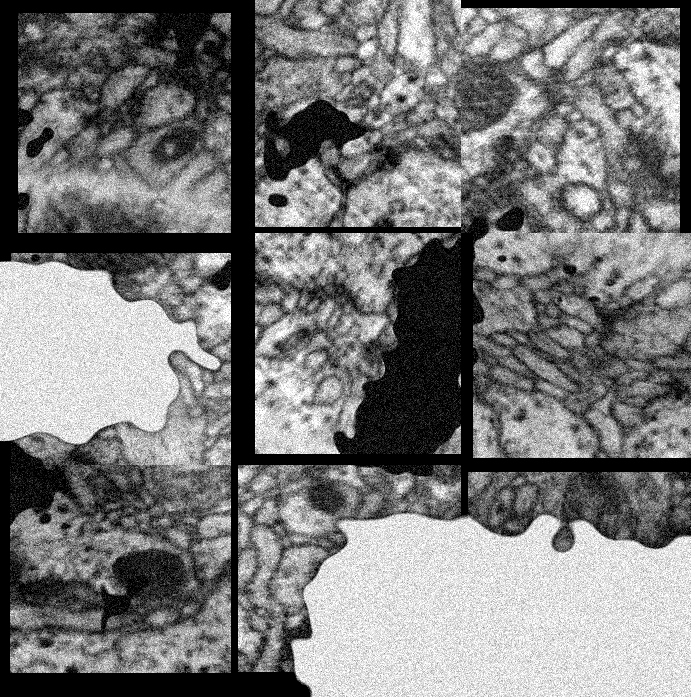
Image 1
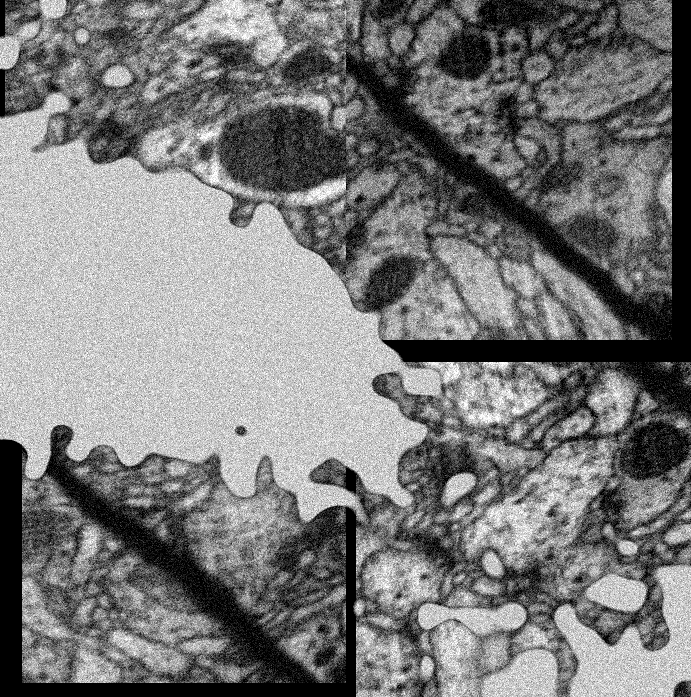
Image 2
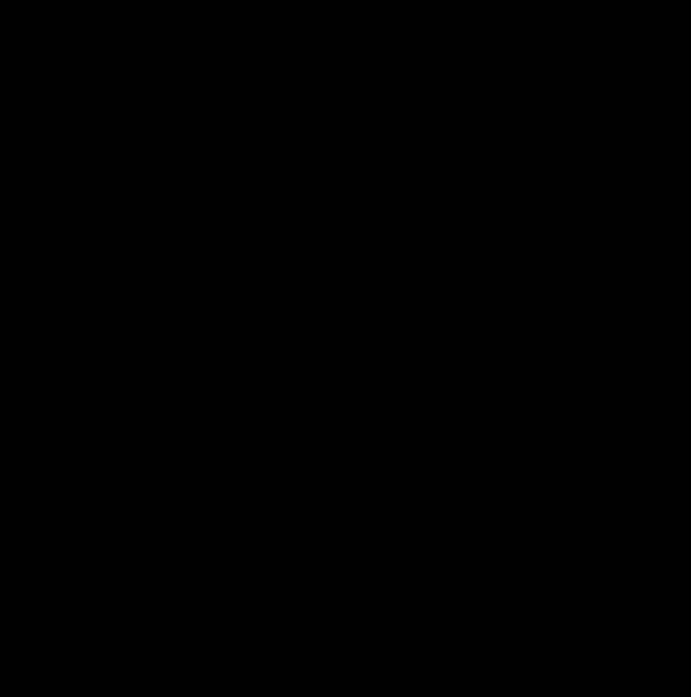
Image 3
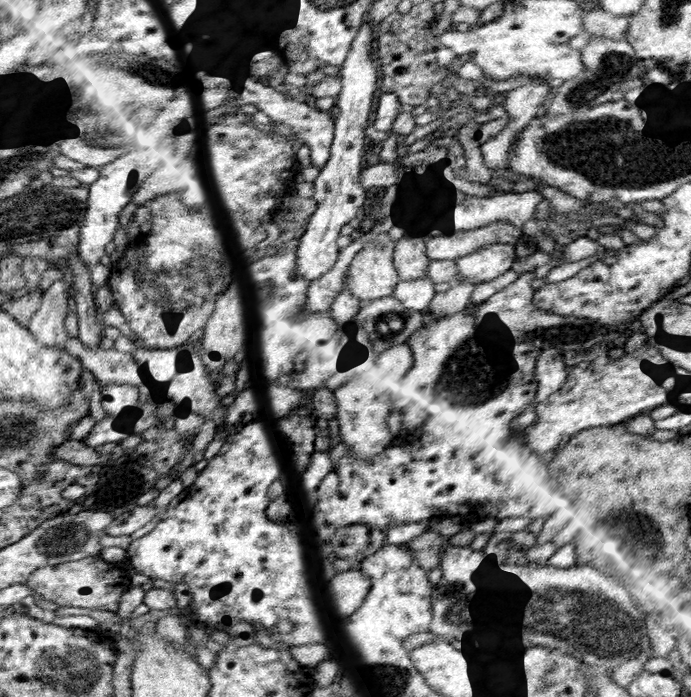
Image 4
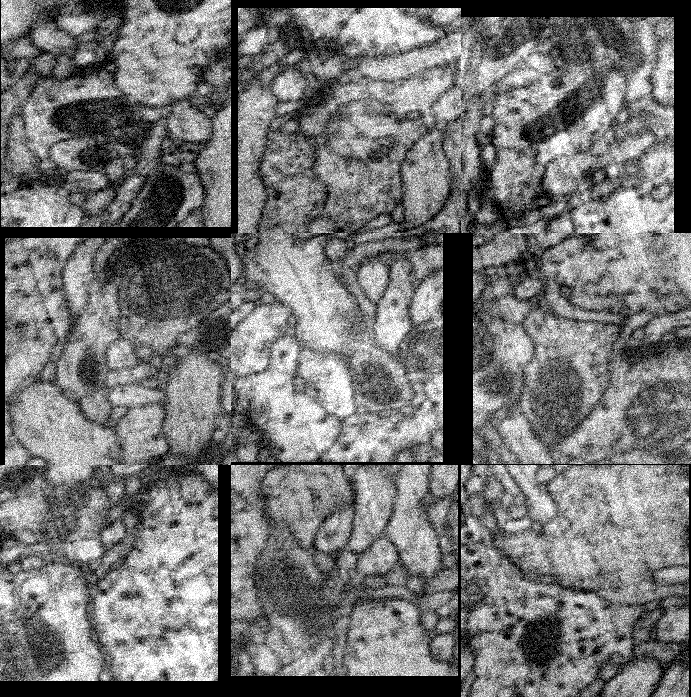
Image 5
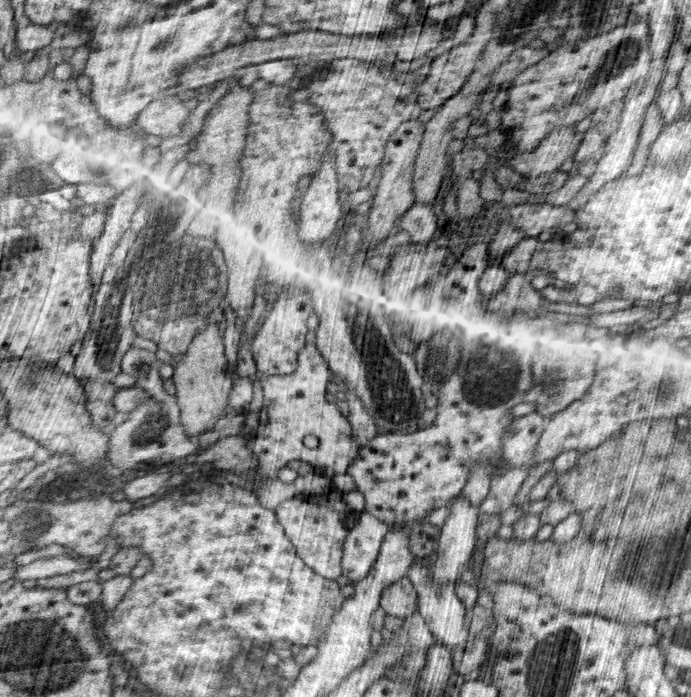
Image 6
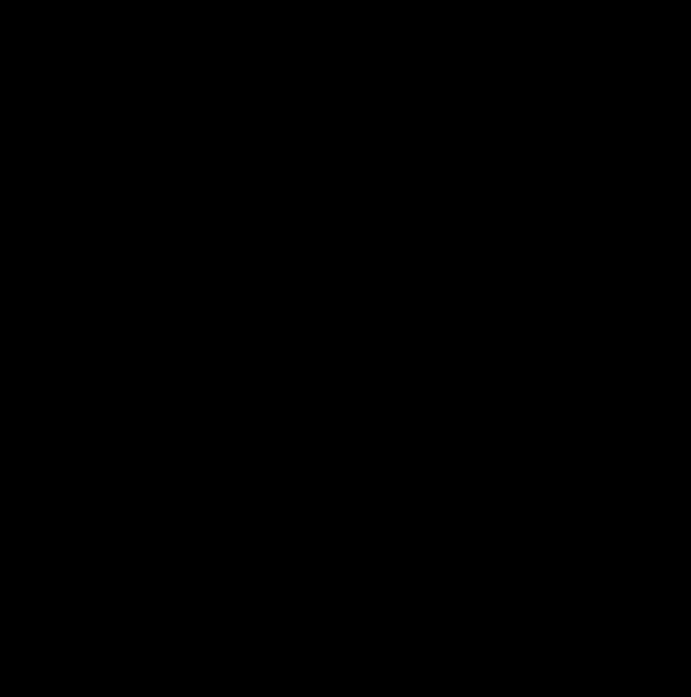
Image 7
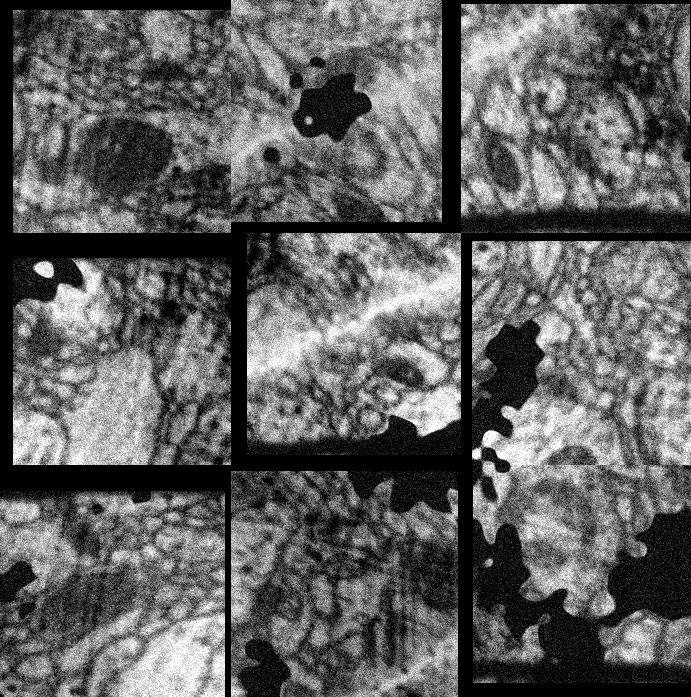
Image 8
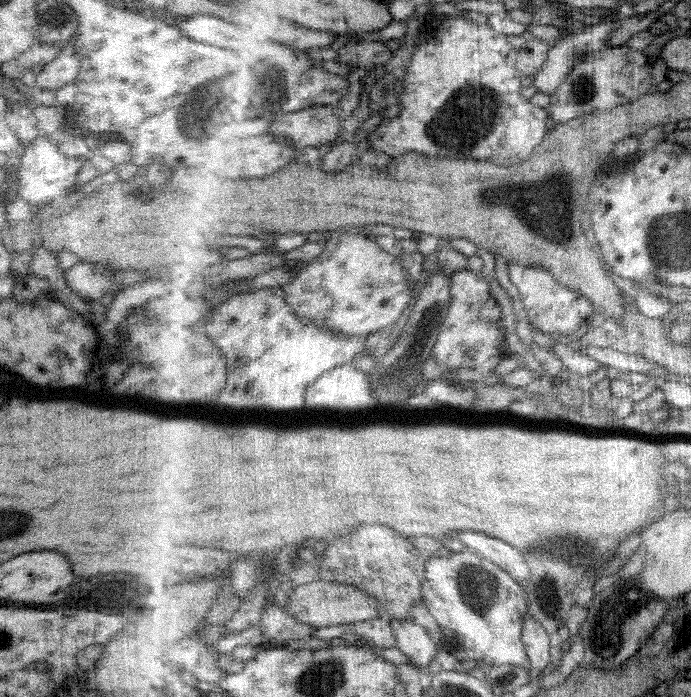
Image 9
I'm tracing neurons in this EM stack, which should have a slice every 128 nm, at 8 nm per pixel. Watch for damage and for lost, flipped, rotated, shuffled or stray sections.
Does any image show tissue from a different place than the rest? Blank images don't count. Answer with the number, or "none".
9

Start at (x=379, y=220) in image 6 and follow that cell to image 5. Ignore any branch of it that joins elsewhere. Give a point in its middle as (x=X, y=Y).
(x=427, y=172)

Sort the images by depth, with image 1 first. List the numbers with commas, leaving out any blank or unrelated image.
1, 8, 2, 4, 6, 5

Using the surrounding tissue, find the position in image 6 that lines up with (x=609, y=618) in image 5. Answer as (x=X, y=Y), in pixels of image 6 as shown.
(x=611, y=639)

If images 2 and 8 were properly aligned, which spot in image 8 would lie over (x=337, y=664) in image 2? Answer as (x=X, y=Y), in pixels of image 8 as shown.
(x=567, y=124)

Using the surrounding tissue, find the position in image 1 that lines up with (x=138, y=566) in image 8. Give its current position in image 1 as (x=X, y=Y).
(x=552, y=335)

